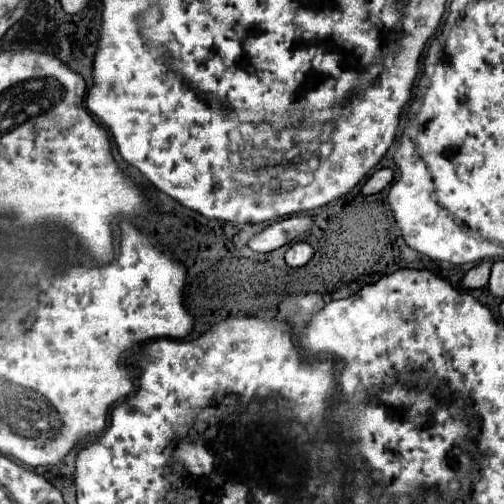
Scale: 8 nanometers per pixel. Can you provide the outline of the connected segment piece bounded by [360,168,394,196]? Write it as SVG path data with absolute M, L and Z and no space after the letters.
M380 168L380 170L376 170L366 182L364 182L364 186L360 188L360 192L364 194L364 196L368 196L368 194L378 194L382 188L386 188L390 182L394 180L394 172L390 170L390 168Z

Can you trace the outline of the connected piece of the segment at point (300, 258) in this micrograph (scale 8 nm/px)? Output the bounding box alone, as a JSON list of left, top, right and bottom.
[286,242,314,268]

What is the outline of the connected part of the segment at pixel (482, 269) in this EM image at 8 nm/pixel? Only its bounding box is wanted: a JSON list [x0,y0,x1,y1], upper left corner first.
[460,262,492,290]

